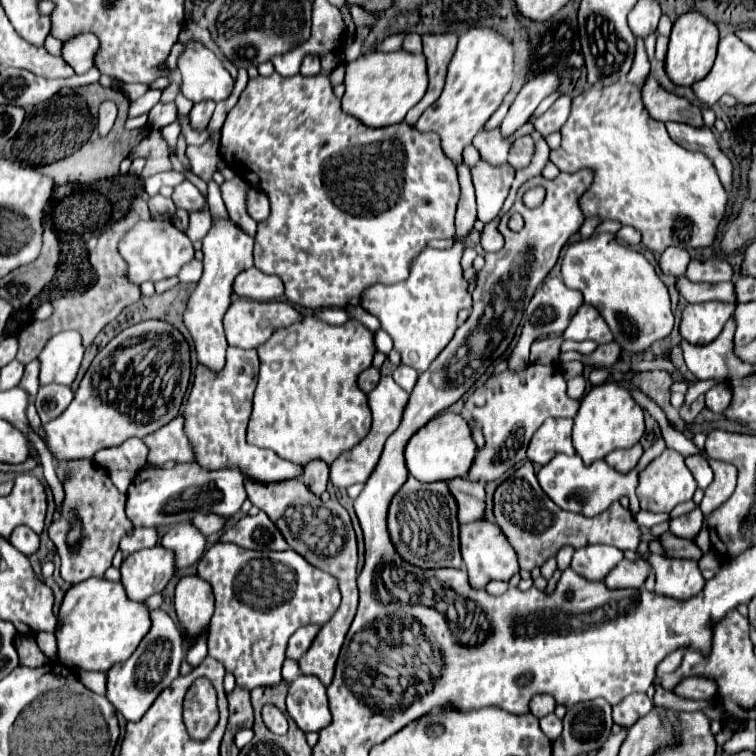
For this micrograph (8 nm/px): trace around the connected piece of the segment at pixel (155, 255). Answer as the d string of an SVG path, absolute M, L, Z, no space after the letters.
M146 220L136 224L118 244L120 254L128 262L128 278L134 284L142 284L146 280L158 282L164 278L178 276L180 268L194 258L194 246L186 234L182 234L170 220Z

